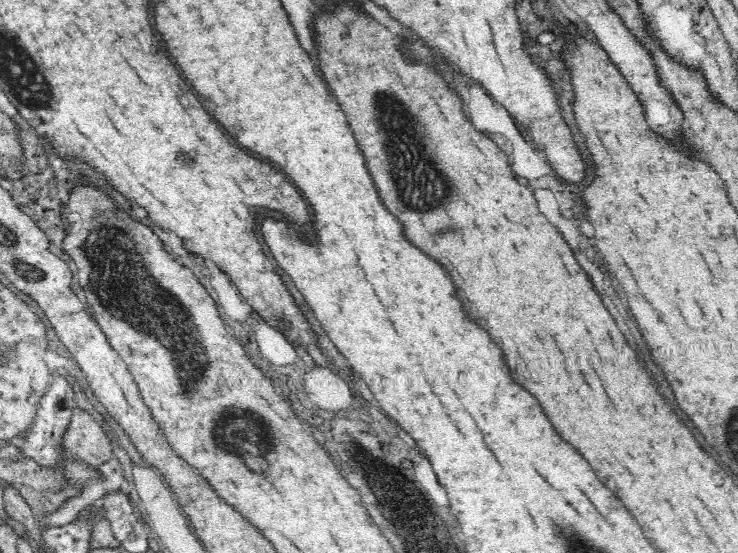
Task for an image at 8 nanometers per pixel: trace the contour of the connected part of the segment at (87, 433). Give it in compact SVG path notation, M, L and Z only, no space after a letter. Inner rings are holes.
M74 406L71 417L61 444L63 460L85 462L91 468L98 468L104 462L112 460L113 447L106 438L102 426L78 406Z

